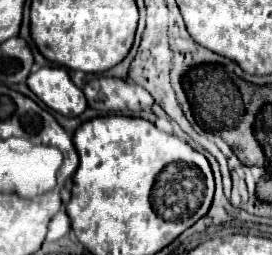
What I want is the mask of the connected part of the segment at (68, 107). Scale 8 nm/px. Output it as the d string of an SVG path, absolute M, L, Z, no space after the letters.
M44 66L28 76L28 88L54 112L80 116L88 104L84 92L70 80L66 68Z

